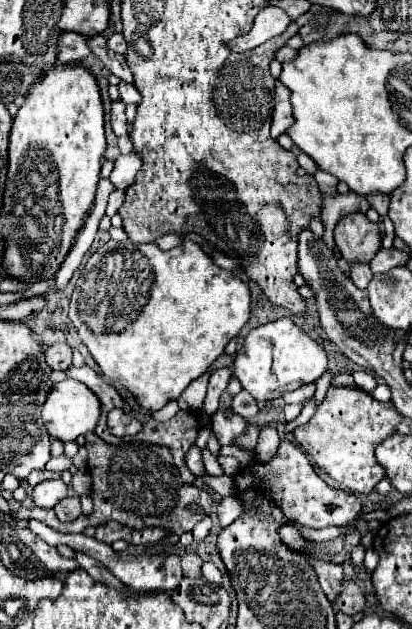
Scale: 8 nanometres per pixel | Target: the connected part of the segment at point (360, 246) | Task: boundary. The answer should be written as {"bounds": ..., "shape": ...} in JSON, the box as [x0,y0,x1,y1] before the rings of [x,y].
{"bounds":[335,214,381,264],"shape":[[[349,214],[335,226],[335,244],[341,256],[351,264],[367,264],[381,248],[381,238],[379,226],[365,214]]]}

